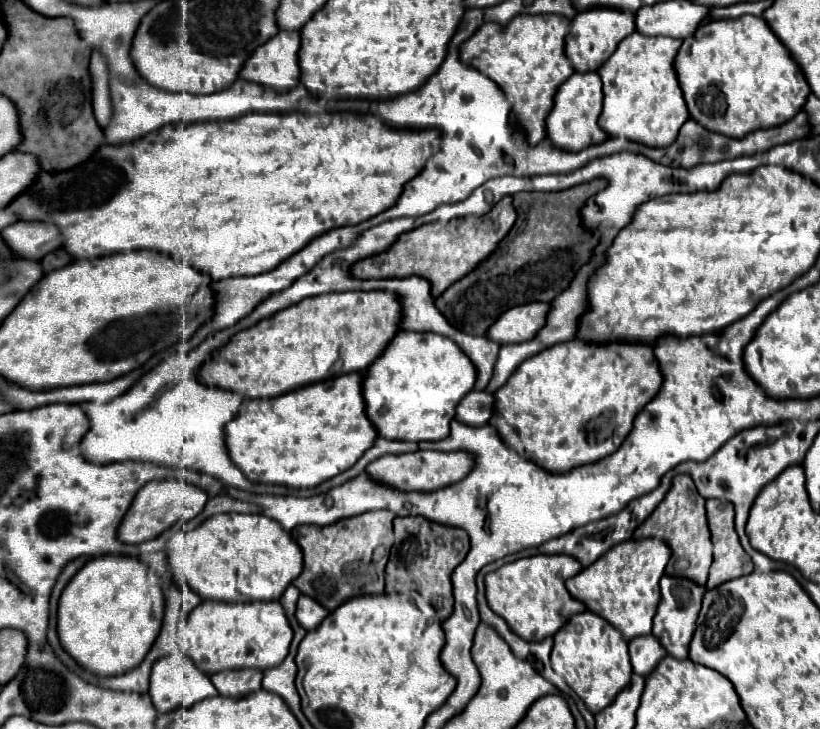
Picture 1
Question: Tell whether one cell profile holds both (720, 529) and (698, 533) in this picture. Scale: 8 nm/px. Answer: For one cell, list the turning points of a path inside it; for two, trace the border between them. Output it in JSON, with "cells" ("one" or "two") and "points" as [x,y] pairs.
{"cells":"two","points":[[706,501],[706,515],[713,545],[712,564],[708,573],[706,587]]}

